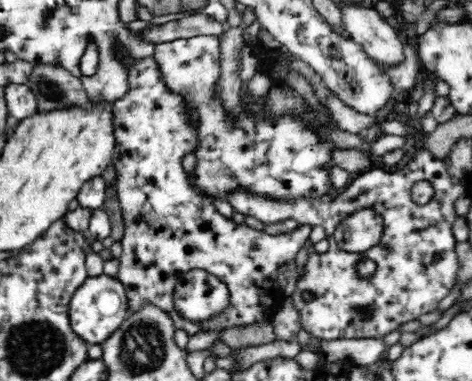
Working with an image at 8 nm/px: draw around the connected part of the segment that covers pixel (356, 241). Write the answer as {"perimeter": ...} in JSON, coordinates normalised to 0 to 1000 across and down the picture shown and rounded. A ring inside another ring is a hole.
{"perimeter":[[[763,543],[716,580],[706,617],[725,656],[767,661],[799,640],[809,604],[809,564],[788,543]]]}

